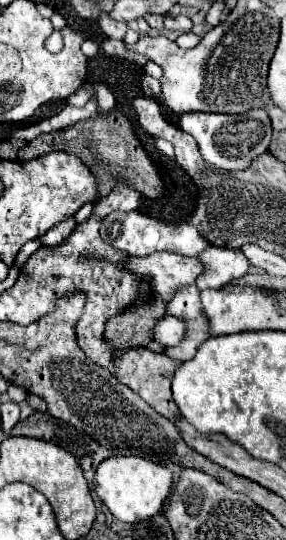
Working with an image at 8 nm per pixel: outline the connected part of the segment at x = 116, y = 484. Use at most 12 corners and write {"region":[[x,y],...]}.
{"region":[[109,457],[95,493],[123,523],[157,515],[171,471],[143,457]]}

